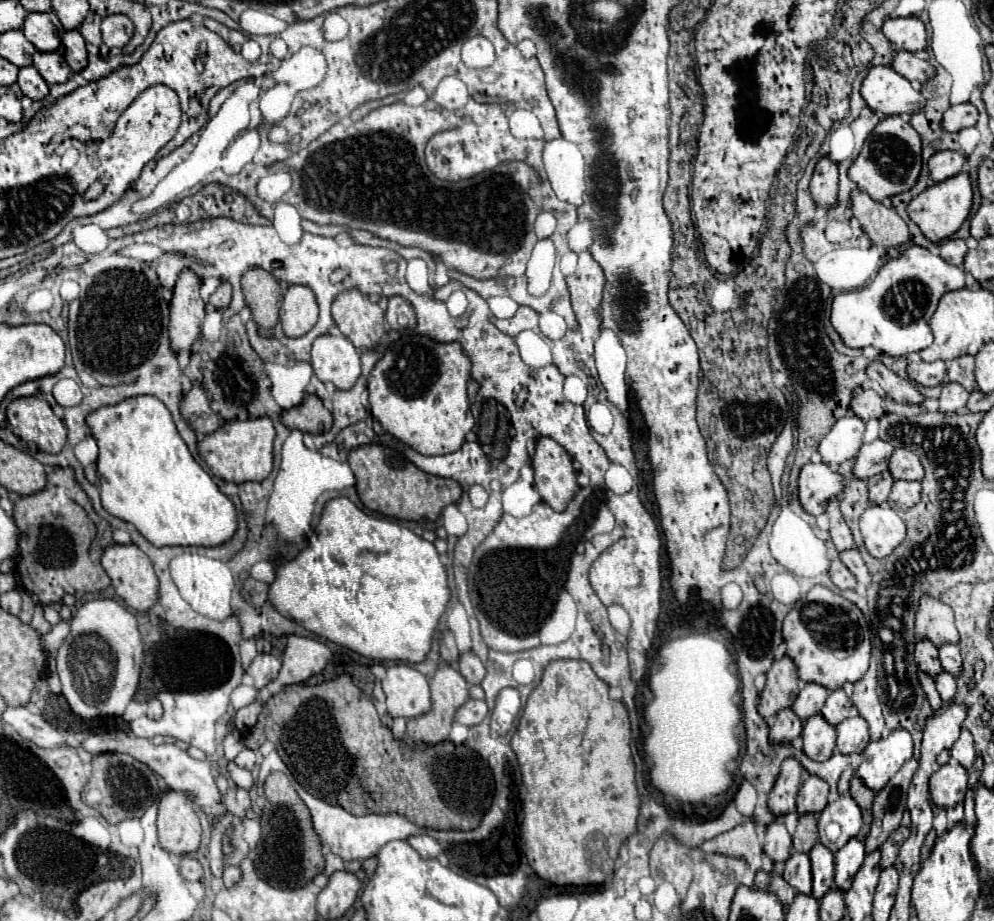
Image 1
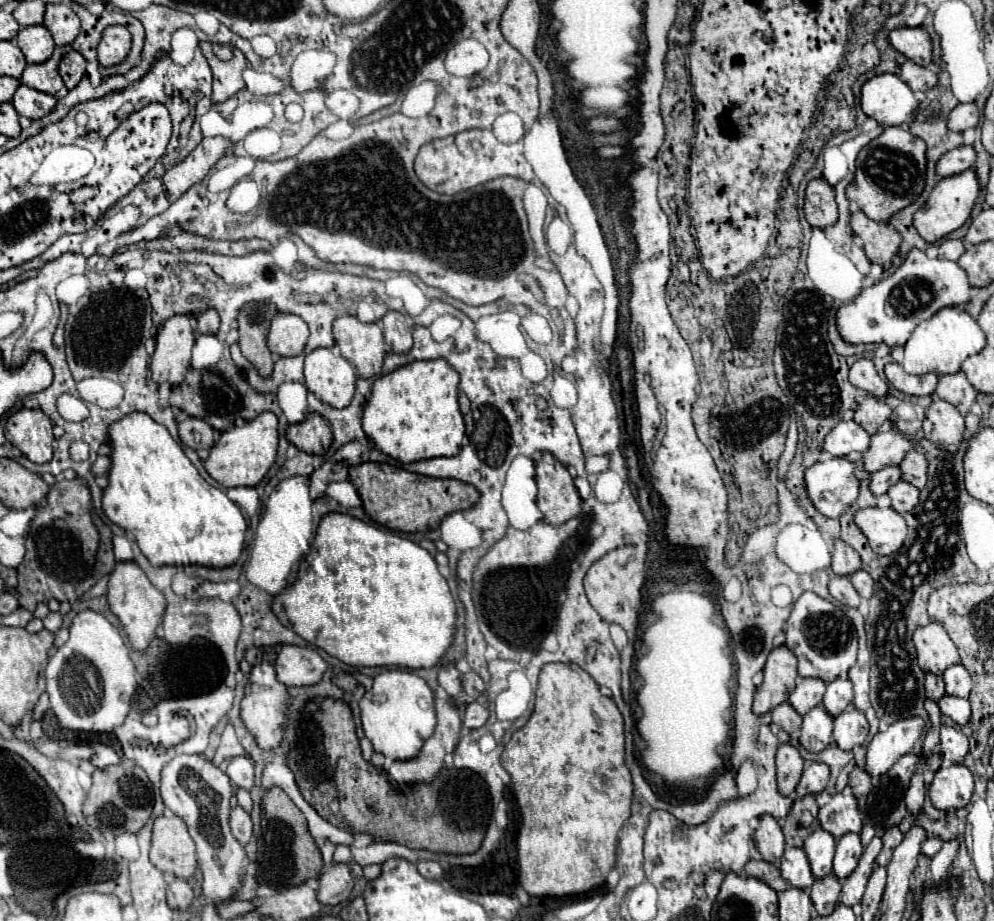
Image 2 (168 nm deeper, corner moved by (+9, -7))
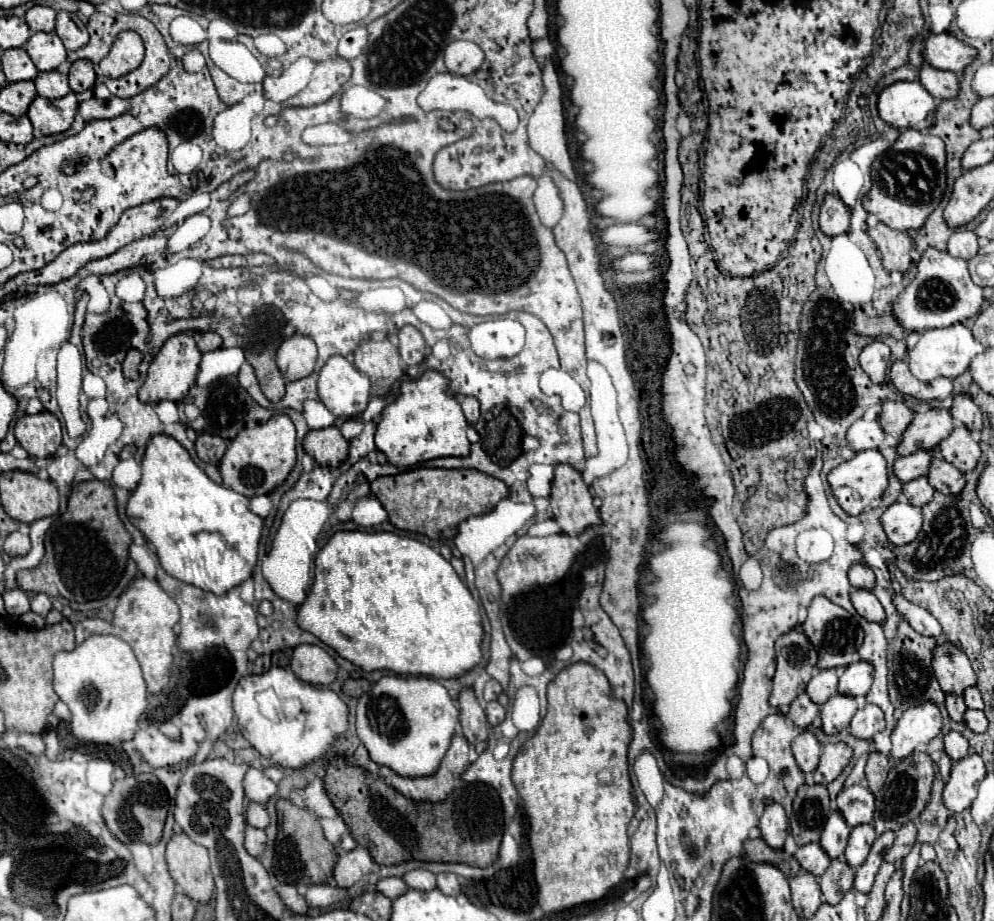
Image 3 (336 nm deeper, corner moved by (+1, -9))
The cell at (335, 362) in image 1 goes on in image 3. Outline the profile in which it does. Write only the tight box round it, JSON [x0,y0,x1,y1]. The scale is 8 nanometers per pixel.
[317,356,369,416]

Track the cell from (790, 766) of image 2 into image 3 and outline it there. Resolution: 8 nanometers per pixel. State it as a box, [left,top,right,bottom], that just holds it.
[791,730,821,774]

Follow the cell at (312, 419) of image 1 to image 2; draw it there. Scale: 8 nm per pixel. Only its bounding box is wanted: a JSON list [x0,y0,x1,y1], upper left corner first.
[287,414,331,454]

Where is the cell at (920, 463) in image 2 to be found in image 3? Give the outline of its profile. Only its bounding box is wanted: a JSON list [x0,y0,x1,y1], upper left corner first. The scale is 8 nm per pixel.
[927,460,963,494]

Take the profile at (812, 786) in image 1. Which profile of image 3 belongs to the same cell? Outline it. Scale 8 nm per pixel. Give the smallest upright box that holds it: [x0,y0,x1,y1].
[815,744,851,786]

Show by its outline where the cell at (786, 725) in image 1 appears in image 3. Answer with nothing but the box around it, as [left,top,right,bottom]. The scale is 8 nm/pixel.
[787,694,819,730]

